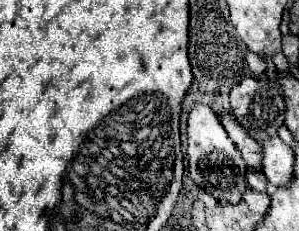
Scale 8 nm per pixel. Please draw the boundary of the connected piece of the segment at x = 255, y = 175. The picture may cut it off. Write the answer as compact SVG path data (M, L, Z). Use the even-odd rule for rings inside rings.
M248 168L246 180L248 180L248 186L250 186L252 190L256 190L256 192L266 192L268 180L266 180L266 176L264 176L260 170L250 170L250 168Z

